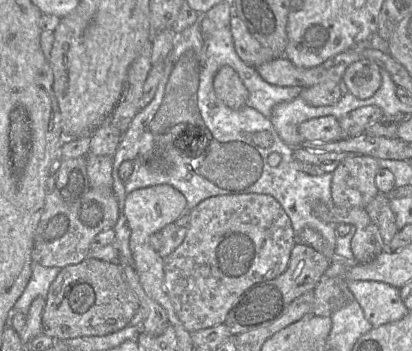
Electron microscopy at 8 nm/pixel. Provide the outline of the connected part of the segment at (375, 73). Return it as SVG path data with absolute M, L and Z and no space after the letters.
M363 59L350 64L342 81L348 91L358 99L367 99L375 94L382 81L381 68L374 62Z

